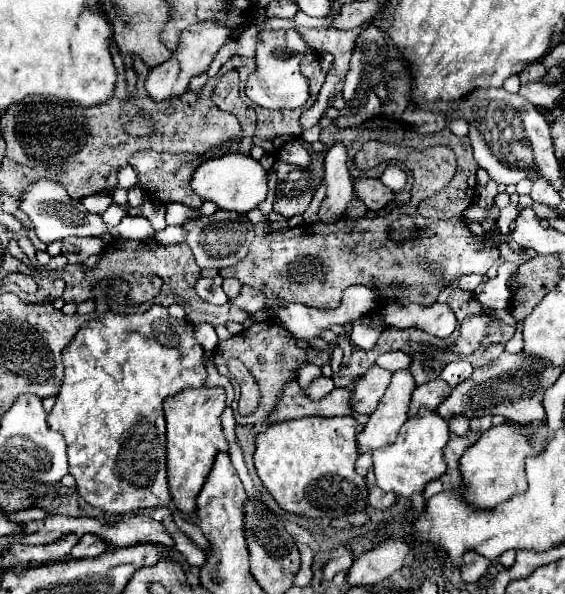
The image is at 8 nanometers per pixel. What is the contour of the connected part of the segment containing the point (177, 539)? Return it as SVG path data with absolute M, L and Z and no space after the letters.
M170 521L170 525L166 529L174 537L174 549L179 551L191 566L200 567L205 563L206 557L204 553L200 551L188 535L184 535L182 531L178 531L178 527L174 525L174 521Z

